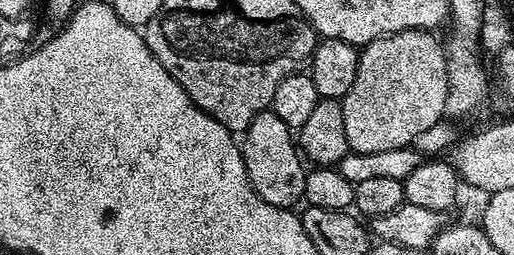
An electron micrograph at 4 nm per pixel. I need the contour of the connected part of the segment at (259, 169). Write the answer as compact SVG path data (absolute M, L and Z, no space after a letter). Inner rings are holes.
M267 108L251 119L239 144L243 167L247 167L247 179L255 195L259 195L259 199L268 205L292 210L293 204L304 198L307 172L306 162L297 148L294 130L289 129L287 123L283 123L283 119L273 113L272 108Z

